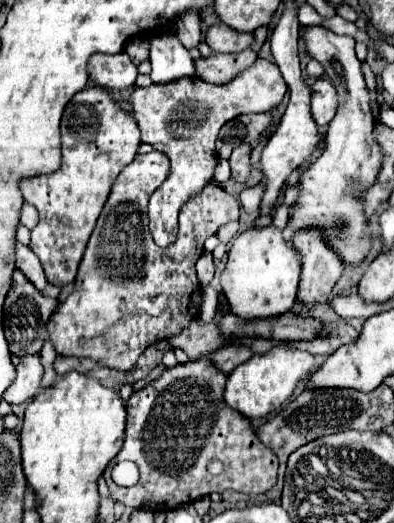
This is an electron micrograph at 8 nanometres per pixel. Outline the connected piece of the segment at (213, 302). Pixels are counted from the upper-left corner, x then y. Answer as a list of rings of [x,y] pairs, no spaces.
[[[211,285],[203,288],[203,302],[199,309],[199,318],[204,323],[208,324],[212,322],[216,315],[219,306],[218,298],[218,292]]]

